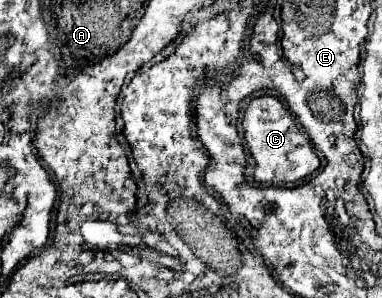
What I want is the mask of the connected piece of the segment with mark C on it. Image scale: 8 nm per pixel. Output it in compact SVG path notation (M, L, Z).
M258 96L254 98L246 112L244 112L244 140L246 146L256 160L254 168L254 180L258 184L294 184L310 176L320 166L320 158L310 142L310 136L298 128L292 114L286 110L286 106L276 96Z

